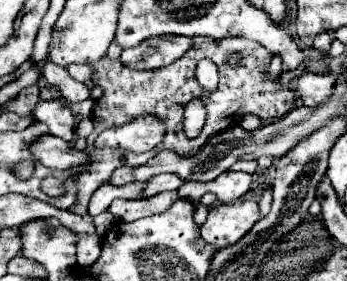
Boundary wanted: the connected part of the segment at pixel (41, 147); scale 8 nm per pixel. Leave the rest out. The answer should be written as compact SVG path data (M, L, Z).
M42 134L34 142L28 144L30 154L44 164L46 168L74 168L90 162L90 158L84 152L74 150L74 146L62 138L56 138L52 134Z

